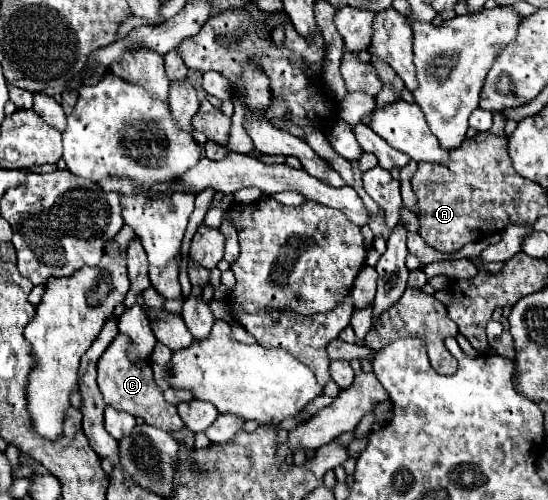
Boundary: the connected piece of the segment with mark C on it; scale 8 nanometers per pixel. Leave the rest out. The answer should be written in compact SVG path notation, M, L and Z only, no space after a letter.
M119 333L99 359L97 383L99 383L99 389L103 393L105 403L115 407L115 409L127 411L135 417L141 417L147 425L159 427L163 431L185 429L185 423L177 413L177 405L167 403L163 397L163 389L153 381L151 365L143 363L143 361L137 361L137 363L129 361L127 349L129 349L129 337L125 333Z

